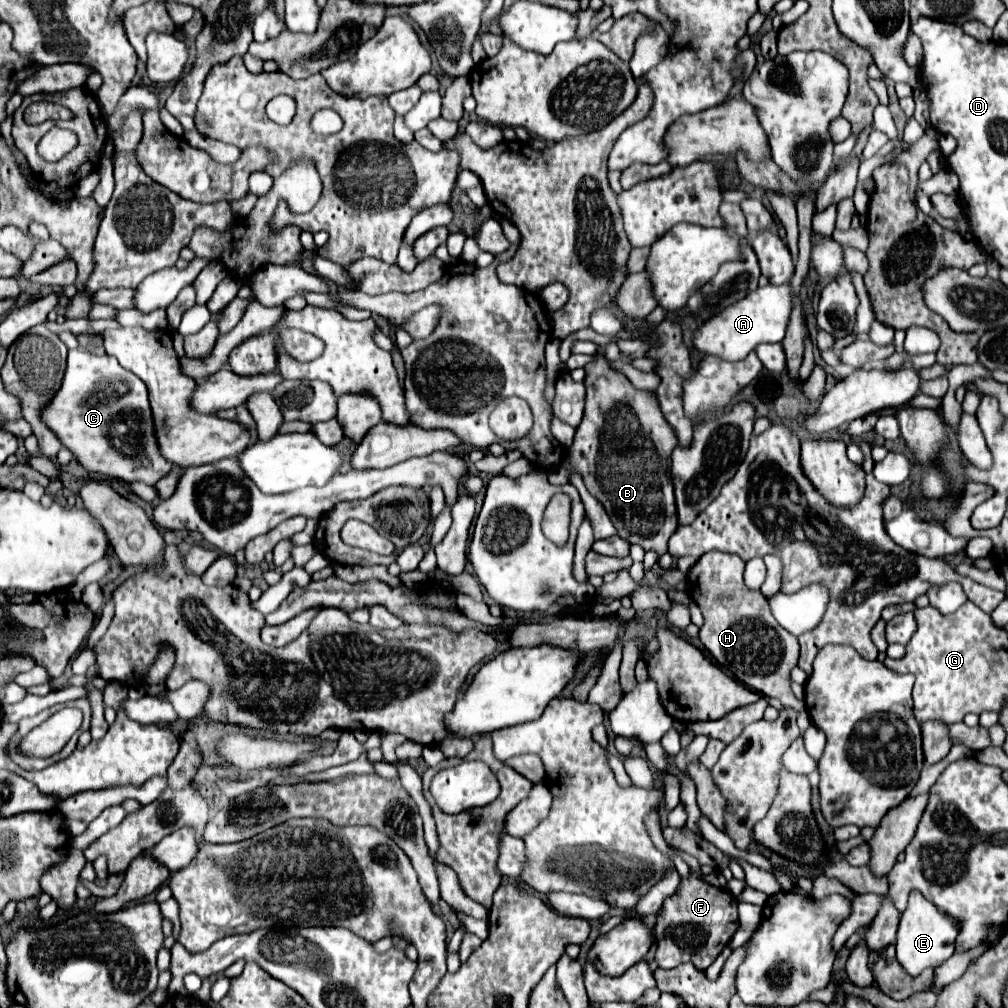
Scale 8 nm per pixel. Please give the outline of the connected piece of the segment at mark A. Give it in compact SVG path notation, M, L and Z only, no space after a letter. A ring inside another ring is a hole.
M790 284L762 286L750 292L746 298L738 300L736 304L730 304L728 308L724 308L724 312L718 312L716 316L712 316L708 324L698 326L692 334L692 344L700 354L706 354L706 356L718 356L724 360L746 358L752 350L756 350L758 344L782 342L790 320L792 304L794 304L794 298L792 298Z

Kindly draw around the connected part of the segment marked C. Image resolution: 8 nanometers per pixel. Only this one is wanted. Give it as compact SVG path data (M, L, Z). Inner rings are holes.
M84 348L70 350L62 386L52 402L40 408L40 418L48 424L48 428L52 428L52 432L56 432L56 438L88 472L114 476L126 482L138 480L144 484L156 484L164 474L168 474L168 470L174 468L158 452L144 382L138 380L136 374L120 368L114 356L90 354ZM118 426L126 426L128 430L128 452L124 452L126 438L122 438L120 432L116 438ZM116 442L120 442L118 448Z

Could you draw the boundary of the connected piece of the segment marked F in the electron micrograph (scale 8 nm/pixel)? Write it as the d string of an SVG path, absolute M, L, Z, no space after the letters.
M690 870L688 878L682 878L680 888L664 898L664 904L656 914L654 940L660 968L676 968L684 962L692 962L696 968L706 970L738 930L736 906L738 900L730 896L728 890L716 890L716 886L710 886L708 882L700 882L700 876Z

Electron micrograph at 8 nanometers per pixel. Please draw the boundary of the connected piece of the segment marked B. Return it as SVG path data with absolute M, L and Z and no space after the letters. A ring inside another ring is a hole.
M596 352L594 360L586 364L586 404L584 418L576 428L572 448L568 448L568 464L584 478L588 492L604 506L618 536L630 544L642 546L646 552L656 552L658 558L666 554L666 544L672 532L678 528L674 486L670 476L670 454L678 446L674 428L664 420L660 404L656 404L654 392L644 392L632 386L632 382L618 370L614 370L602 352Z

